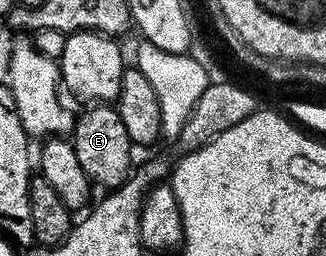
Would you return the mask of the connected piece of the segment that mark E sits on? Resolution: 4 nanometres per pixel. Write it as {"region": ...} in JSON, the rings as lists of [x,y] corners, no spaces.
{"region":[[[98,102],[87,108],[90,108],[87,112],[79,111],[74,121],[72,143],[76,150],[76,159],[84,174],[88,174],[91,185],[98,187],[99,184],[102,190],[116,190],[130,177],[135,163],[136,146],[128,138],[124,118],[120,118],[117,107]]]}

